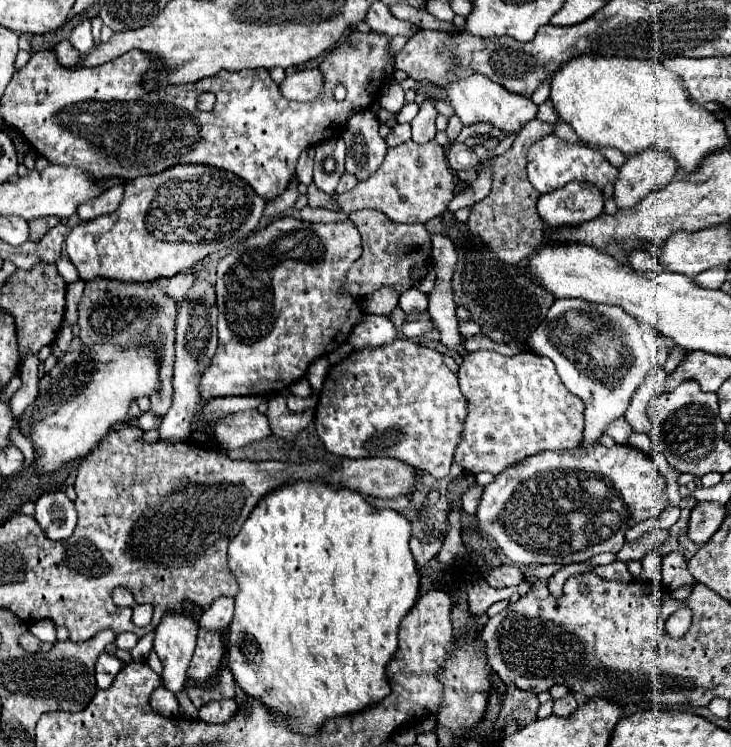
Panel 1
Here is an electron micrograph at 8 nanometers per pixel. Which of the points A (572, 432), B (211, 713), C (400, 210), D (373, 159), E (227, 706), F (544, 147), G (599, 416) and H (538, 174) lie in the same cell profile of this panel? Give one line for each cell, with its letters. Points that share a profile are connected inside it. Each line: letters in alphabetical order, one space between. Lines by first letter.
A
B E
C
D
F H
G

